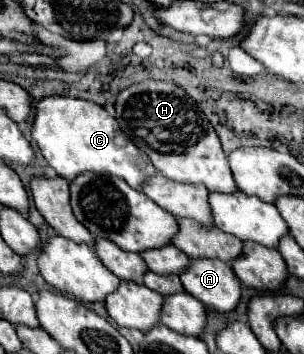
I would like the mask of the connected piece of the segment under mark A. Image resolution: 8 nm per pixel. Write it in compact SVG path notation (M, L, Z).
M191 259L179 279L189 295L217 311L231 311L241 299L239 281L221 259Z

